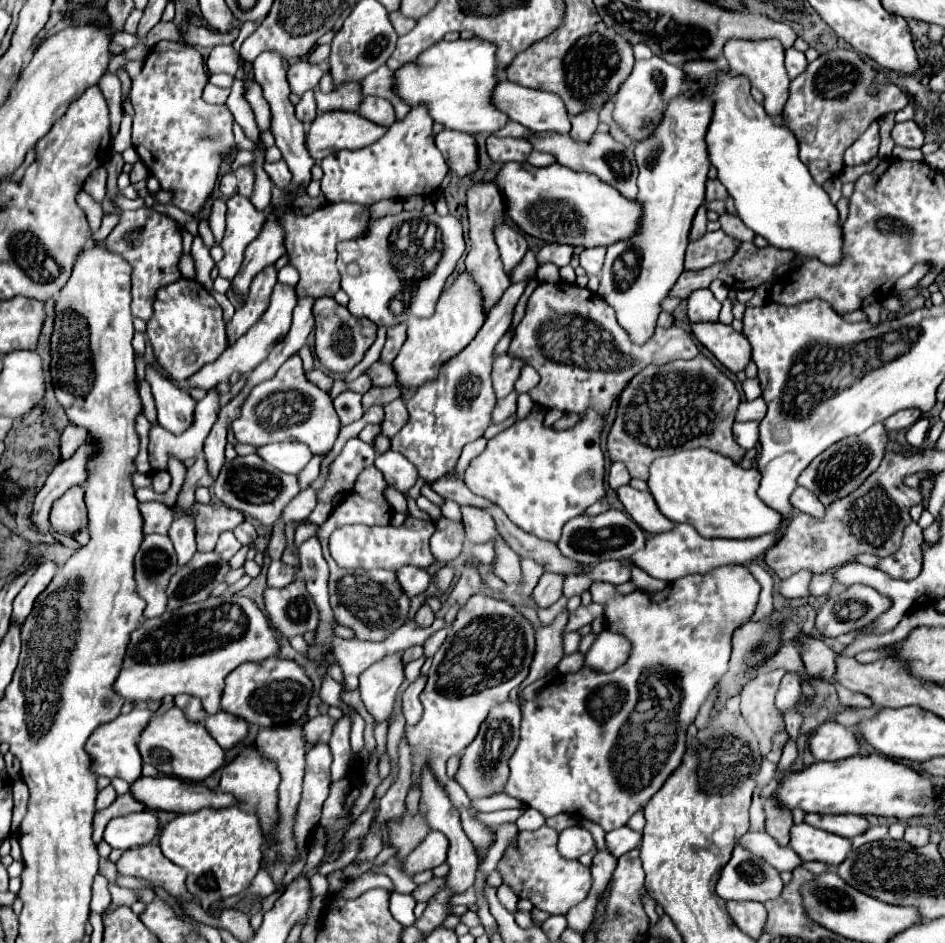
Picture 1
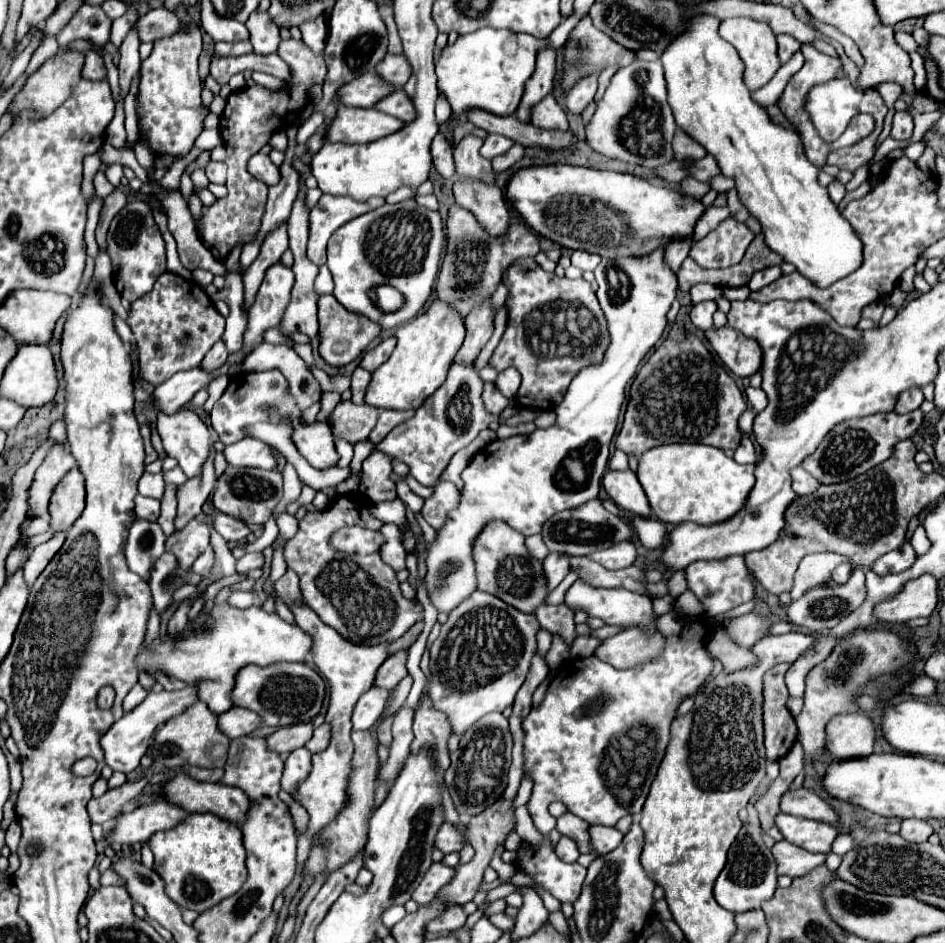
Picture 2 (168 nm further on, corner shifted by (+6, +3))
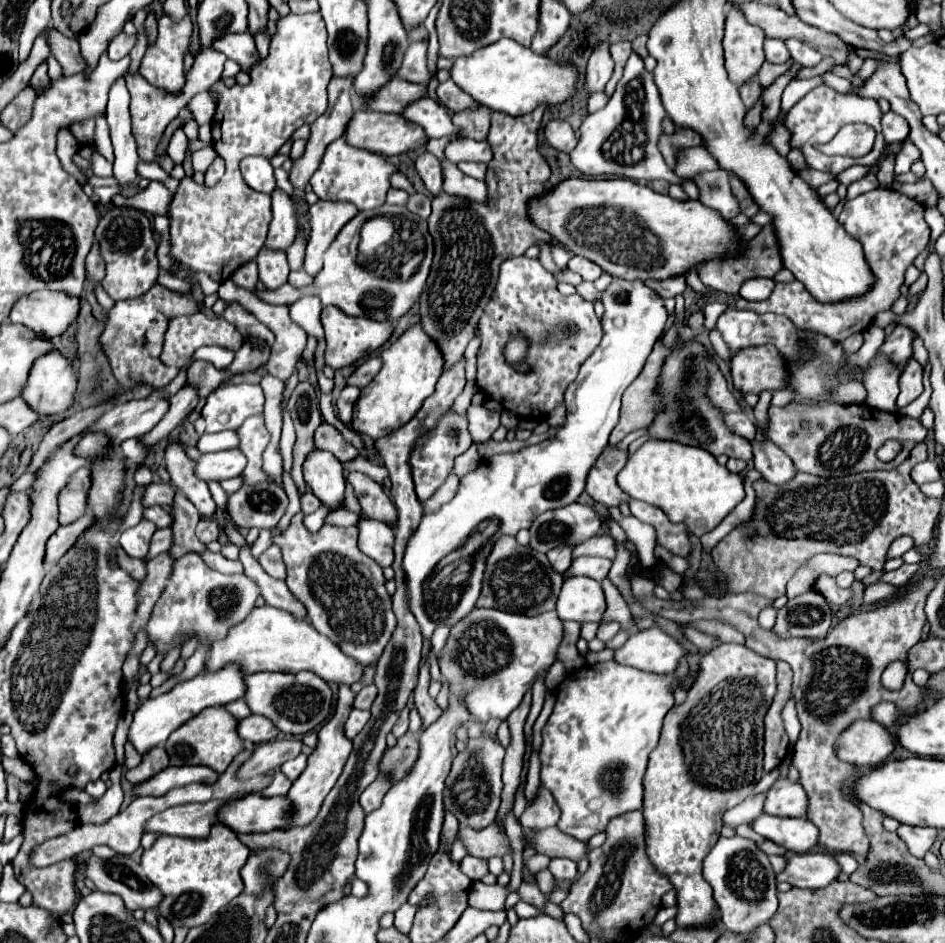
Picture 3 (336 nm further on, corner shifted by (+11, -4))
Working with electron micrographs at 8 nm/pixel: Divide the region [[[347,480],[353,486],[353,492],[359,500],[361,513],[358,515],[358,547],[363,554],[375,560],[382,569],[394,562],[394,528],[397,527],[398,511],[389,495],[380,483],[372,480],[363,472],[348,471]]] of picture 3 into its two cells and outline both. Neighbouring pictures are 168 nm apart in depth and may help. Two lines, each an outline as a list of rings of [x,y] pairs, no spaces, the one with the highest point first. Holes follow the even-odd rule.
[[[348,471],[347,480],[353,486],[353,492],[361,506],[359,521],[367,518],[384,522],[393,529],[397,527],[397,508],[392,502],[389,492],[386,492],[380,483],[359,471]]]
[[[361,519],[358,523],[358,547],[382,569],[394,562],[394,529],[378,520]]]

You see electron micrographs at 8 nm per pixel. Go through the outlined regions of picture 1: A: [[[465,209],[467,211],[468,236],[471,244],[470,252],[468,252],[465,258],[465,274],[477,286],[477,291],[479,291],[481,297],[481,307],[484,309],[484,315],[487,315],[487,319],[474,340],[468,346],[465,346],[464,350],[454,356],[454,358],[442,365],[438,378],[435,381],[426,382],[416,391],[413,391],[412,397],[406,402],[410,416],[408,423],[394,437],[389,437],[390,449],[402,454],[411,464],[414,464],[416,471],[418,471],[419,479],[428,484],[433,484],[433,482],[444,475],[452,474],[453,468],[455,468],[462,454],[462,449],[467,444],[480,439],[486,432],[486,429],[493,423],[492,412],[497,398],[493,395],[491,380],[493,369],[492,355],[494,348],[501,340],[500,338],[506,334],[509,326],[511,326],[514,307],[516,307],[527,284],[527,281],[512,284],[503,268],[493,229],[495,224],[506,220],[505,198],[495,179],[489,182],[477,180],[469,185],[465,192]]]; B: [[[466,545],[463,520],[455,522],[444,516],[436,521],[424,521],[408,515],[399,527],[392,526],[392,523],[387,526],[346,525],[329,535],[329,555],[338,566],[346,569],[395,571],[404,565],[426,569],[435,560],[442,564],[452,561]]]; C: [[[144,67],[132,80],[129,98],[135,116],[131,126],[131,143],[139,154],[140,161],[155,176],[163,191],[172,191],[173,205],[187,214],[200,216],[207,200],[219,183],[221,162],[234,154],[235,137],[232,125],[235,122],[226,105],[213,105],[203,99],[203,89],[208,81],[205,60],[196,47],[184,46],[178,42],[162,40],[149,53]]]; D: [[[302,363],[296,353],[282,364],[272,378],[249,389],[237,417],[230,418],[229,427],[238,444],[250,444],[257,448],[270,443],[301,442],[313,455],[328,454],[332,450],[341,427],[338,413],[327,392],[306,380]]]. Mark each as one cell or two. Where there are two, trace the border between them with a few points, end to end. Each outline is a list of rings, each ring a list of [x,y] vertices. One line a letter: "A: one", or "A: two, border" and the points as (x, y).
A: two, border (511, 283), (499, 299), (487, 314)
B: two, border (435, 521), (434, 530), (429, 537), (430, 551), (435, 559)
C: one
D: one

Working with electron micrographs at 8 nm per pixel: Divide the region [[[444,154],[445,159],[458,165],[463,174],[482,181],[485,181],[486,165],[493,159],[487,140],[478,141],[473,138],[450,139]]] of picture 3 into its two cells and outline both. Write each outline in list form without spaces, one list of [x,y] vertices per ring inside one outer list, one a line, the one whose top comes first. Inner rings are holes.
[[[456,137],[450,139],[444,150],[445,159],[453,164],[461,162],[489,163],[493,159],[493,152],[487,140],[475,140],[473,138]]]
[[[461,162],[458,164],[458,168],[461,170],[461,172],[463,172],[463,174],[467,176],[472,176],[472,178],[475,178],[477,180],[485,181],[487,172],[486,164]]]

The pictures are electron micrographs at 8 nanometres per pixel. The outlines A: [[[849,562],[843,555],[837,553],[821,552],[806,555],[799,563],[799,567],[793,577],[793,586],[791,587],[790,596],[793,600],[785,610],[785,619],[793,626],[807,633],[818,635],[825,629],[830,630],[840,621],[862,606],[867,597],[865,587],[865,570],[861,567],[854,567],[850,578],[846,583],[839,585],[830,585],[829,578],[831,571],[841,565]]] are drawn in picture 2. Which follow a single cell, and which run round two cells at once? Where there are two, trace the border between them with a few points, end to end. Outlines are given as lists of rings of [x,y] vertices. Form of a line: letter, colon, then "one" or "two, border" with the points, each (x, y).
A: two, border (828, 584), (812, 587), (796, 600), (793, 600)

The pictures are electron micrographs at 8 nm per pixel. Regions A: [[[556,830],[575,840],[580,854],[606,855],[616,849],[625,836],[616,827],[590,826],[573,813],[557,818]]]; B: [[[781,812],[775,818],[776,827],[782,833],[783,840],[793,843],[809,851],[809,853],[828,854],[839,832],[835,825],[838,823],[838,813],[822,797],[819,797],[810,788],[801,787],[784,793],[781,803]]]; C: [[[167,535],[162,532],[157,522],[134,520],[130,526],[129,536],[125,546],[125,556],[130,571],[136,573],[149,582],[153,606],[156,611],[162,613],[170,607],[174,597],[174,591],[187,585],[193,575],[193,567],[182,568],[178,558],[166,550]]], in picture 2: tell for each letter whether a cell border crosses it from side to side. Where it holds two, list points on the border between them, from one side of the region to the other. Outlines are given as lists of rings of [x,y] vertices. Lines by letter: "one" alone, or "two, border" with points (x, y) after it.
A: two, border (591, 826), (587, 835), (590, 838), (590, 846), (596, 854)
B: two, border (780, 812), (802, 818), (820, 820), (834, 826)
C: two, border (166, 552), (153, 564), (149, 582)

